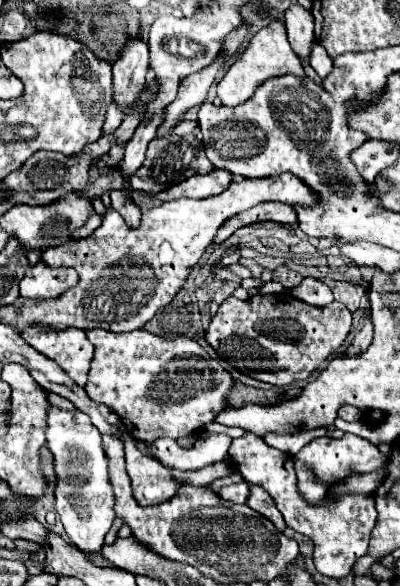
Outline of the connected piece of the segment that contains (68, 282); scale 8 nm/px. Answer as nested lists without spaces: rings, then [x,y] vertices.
[[[37,261],[37,265],[27,269],[27,275],[23,277],[19,289],[21,297],[25,299],[57,299],[71,287],[75,287],[79,281],[75,269],[53,269],[45,265],[43,261]]]

